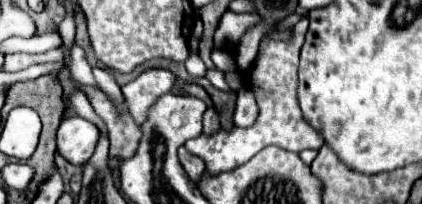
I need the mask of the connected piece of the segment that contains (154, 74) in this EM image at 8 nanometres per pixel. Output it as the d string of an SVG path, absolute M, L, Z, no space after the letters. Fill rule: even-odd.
M149 69L145 73L141 73L135 81L127 83L121 87L123 97L125 97L125 105L129 109L129 113L133 115L133 119L137 123L147 121L147 113L151 109L151 105L167 91L171 91L177 83L177 77L171 71L163 71L163 69Z

